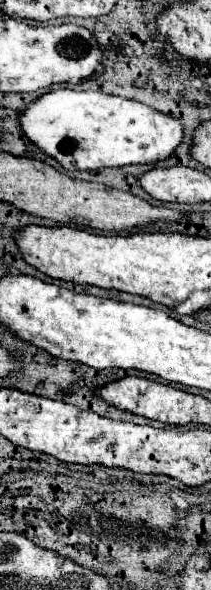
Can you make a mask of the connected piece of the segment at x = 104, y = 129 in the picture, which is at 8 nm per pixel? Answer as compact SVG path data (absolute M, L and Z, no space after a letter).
M49 91L19 111L19 123L21 131L25 131L25 137L65 169L89 171L167 159L181 143L183 135L179 119L163 115L139 101L101 91Z

